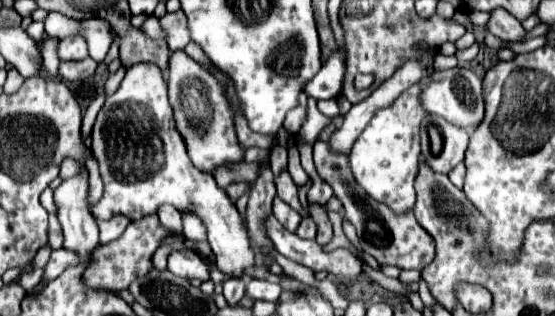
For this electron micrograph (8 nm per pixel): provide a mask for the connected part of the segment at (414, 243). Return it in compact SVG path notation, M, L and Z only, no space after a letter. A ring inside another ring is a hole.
M317 141L313 145L313 161L319 177L333 187L335 197L343 203L345 217L355 225L359 243L367 255L375 257L379 263L395 265L399 269L417 269L417 271L421 271L433 261L435 243L431 235L425 233L425 229L417 223L413 211L405 211L405 215L393 215L389 207L377 203L375 199L369 199L369 195L365 195L365 191L357 187L357 181L349 171L347 155L333 155L333 151L329 151L329 145L325 141Z

